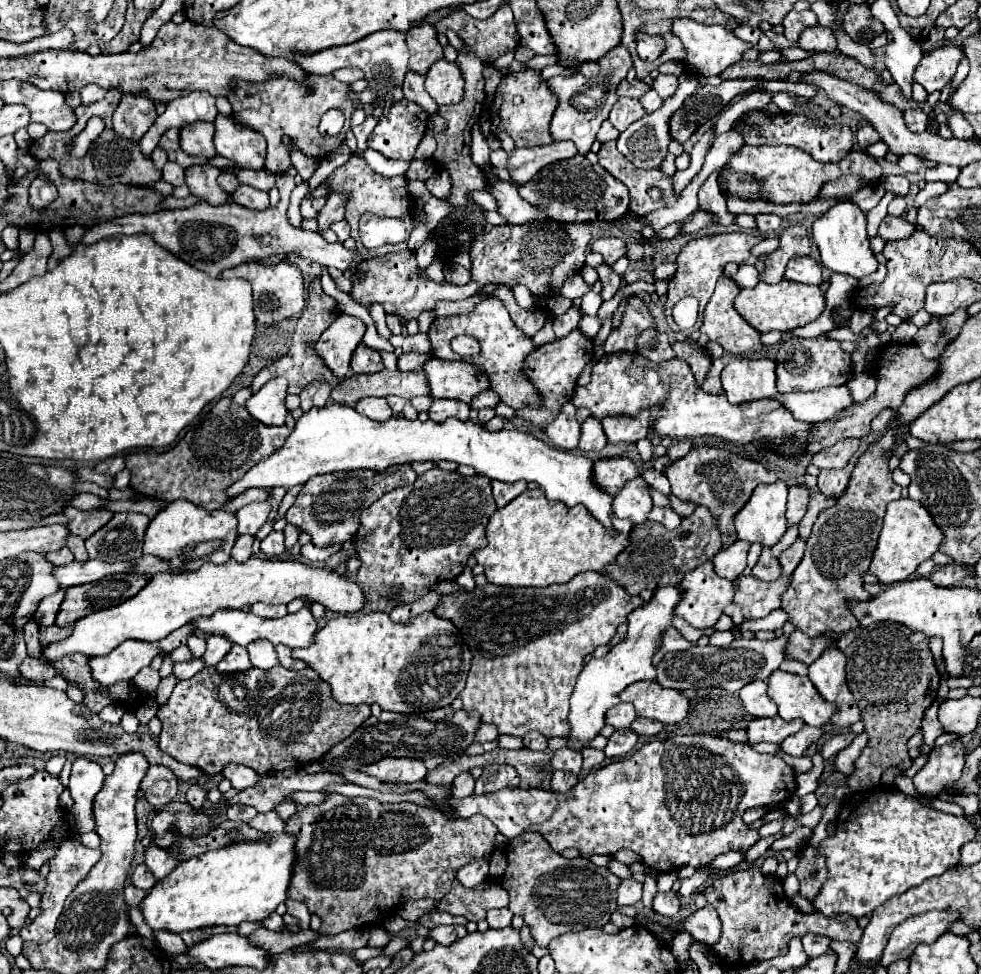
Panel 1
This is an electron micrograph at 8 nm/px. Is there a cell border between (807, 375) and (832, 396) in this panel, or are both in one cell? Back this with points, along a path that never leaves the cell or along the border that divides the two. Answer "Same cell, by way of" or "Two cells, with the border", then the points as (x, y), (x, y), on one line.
Two cells, with the border (778, 392), (782, 394), (791, 394), (794, 392), (808, 393), (813, 391), (819, 391), (819, 389), (824, 389), (827, 387), (846, 385)

